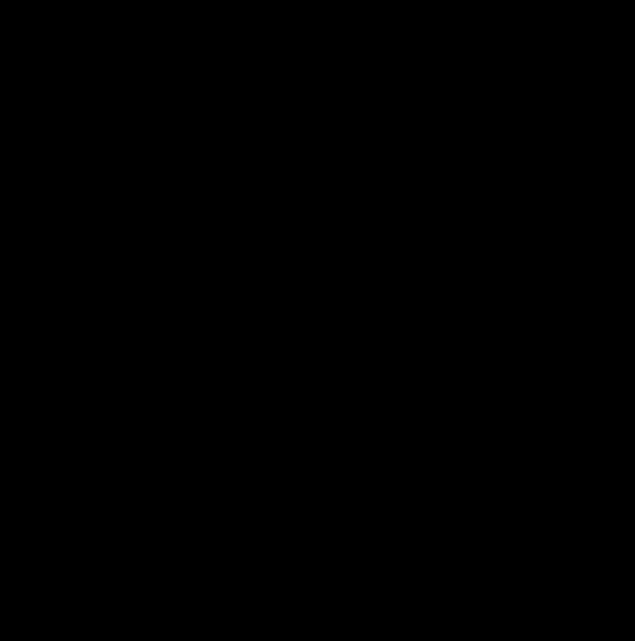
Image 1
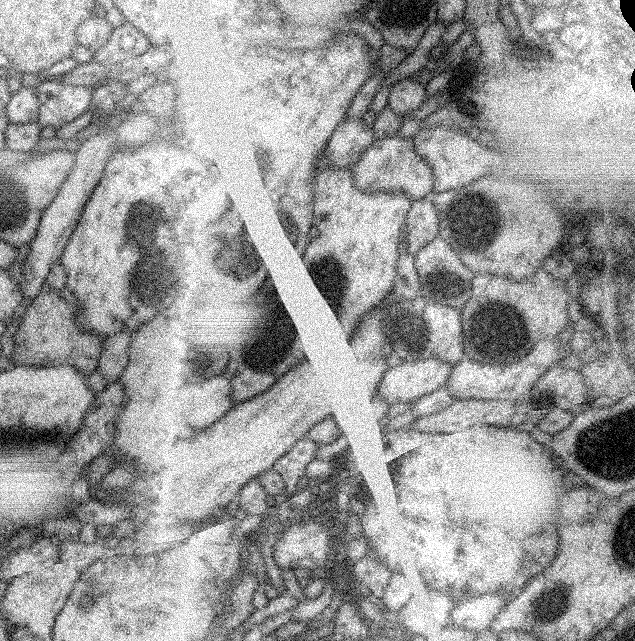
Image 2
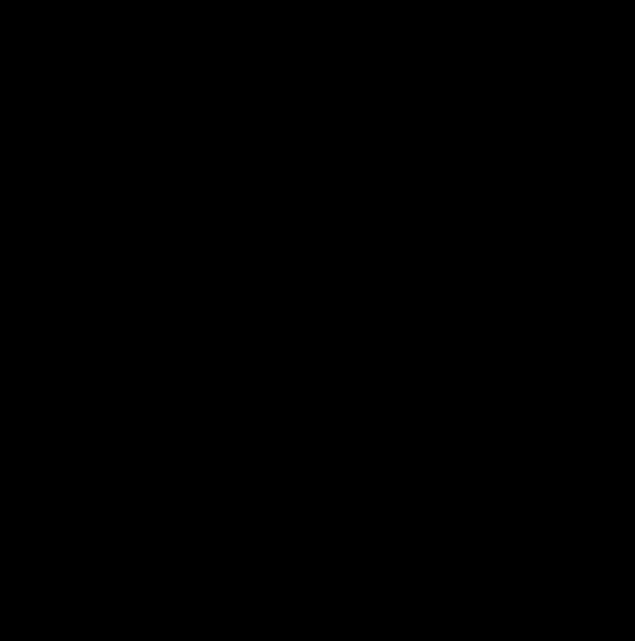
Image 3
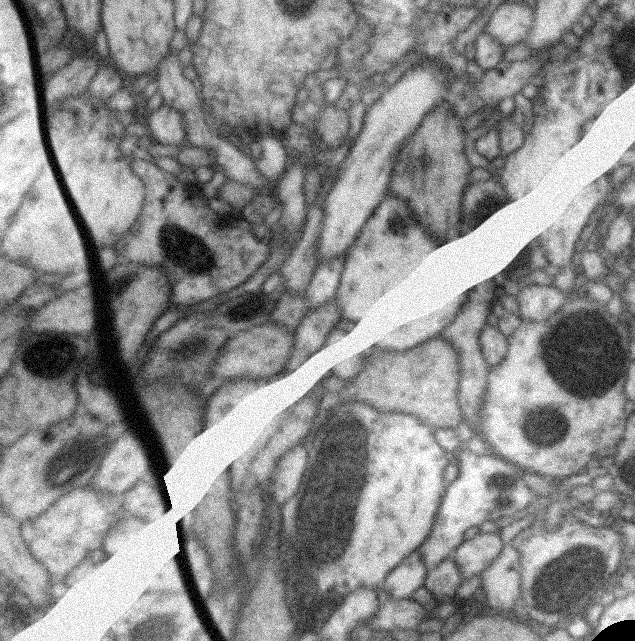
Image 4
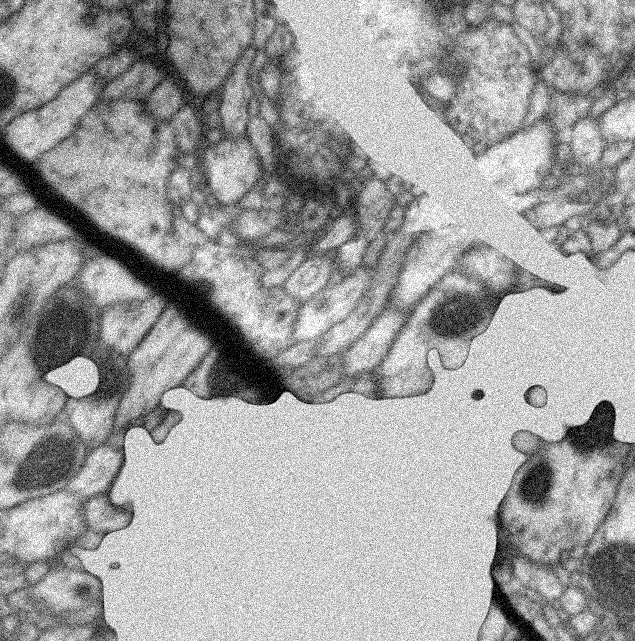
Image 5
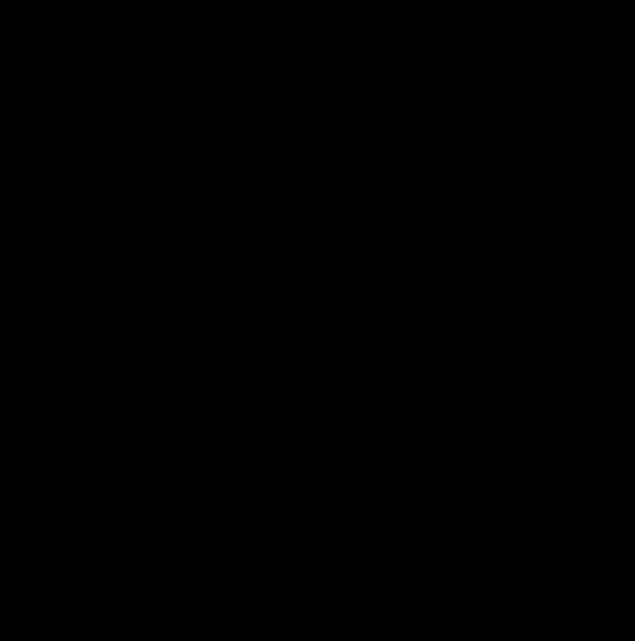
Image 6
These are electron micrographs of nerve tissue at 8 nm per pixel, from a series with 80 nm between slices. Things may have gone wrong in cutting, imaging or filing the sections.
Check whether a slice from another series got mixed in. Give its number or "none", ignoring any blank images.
none

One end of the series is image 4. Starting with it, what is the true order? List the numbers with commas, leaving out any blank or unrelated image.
4, 5, 2

